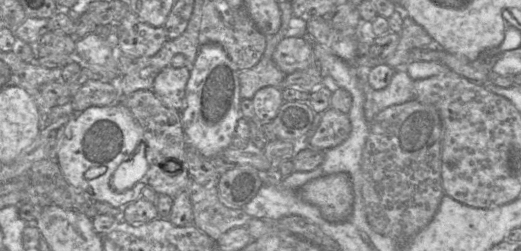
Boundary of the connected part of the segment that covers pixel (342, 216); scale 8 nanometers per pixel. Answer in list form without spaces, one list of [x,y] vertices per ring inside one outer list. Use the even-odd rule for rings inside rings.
[[[335,173],[313,179],[298,190],[299,196],[320,209],[331,223],[344,222],[353,210],[353,187],[346,173]]]

